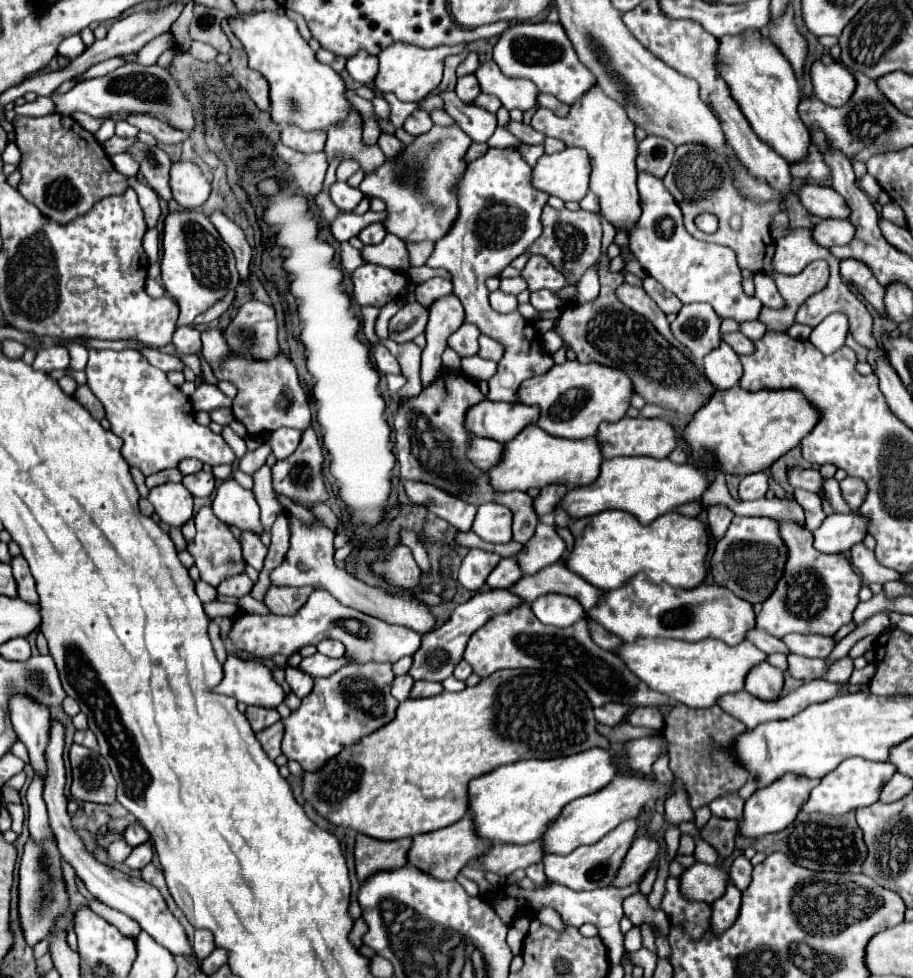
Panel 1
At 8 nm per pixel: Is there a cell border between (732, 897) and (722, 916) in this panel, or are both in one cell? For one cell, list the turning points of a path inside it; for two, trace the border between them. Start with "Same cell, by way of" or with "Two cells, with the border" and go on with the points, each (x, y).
Same cell, by way of (732, 909)

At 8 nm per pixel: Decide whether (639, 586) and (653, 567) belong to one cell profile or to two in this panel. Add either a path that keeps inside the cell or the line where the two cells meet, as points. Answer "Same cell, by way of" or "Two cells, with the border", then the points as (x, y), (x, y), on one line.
Two cells, with the border (605, 592), (622, 588), (631, 578), (640, 574), (646, 575), (652, 583), (674, 586), (675, 588), (691, 589), (703, 583)

